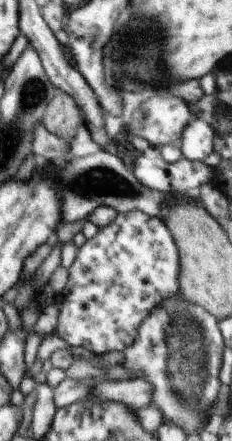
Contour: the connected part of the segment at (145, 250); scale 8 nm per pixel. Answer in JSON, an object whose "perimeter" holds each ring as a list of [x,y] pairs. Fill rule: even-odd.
{"perimeter":[[[141,211],[119,213],[115,222],[100,228],[78,248],[76,260],[68,268],[67,285],[56,296],[59,315],[55,332],[69,346],[86,348],[95,354],[123,352],[137,340],[141,323],[149,318],[152,310],[179,292],[179,252],[169,228],[162,219]]]}

